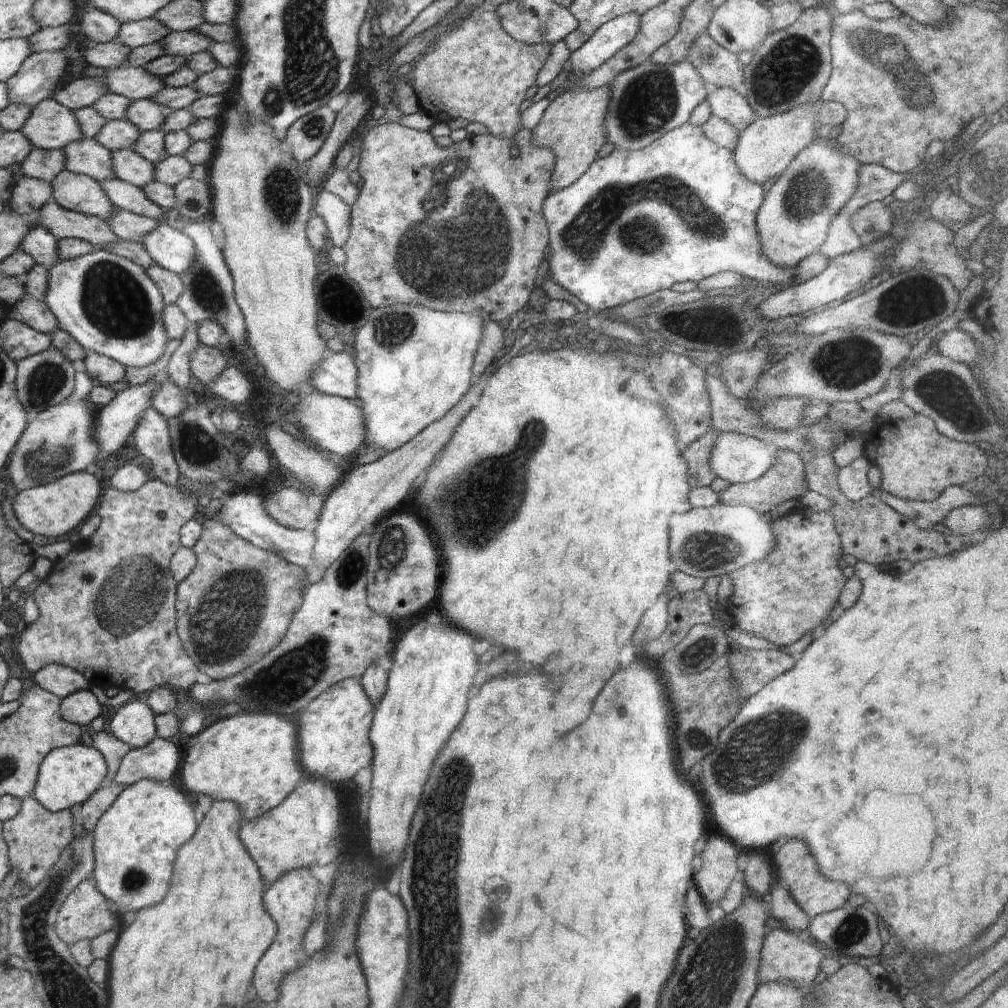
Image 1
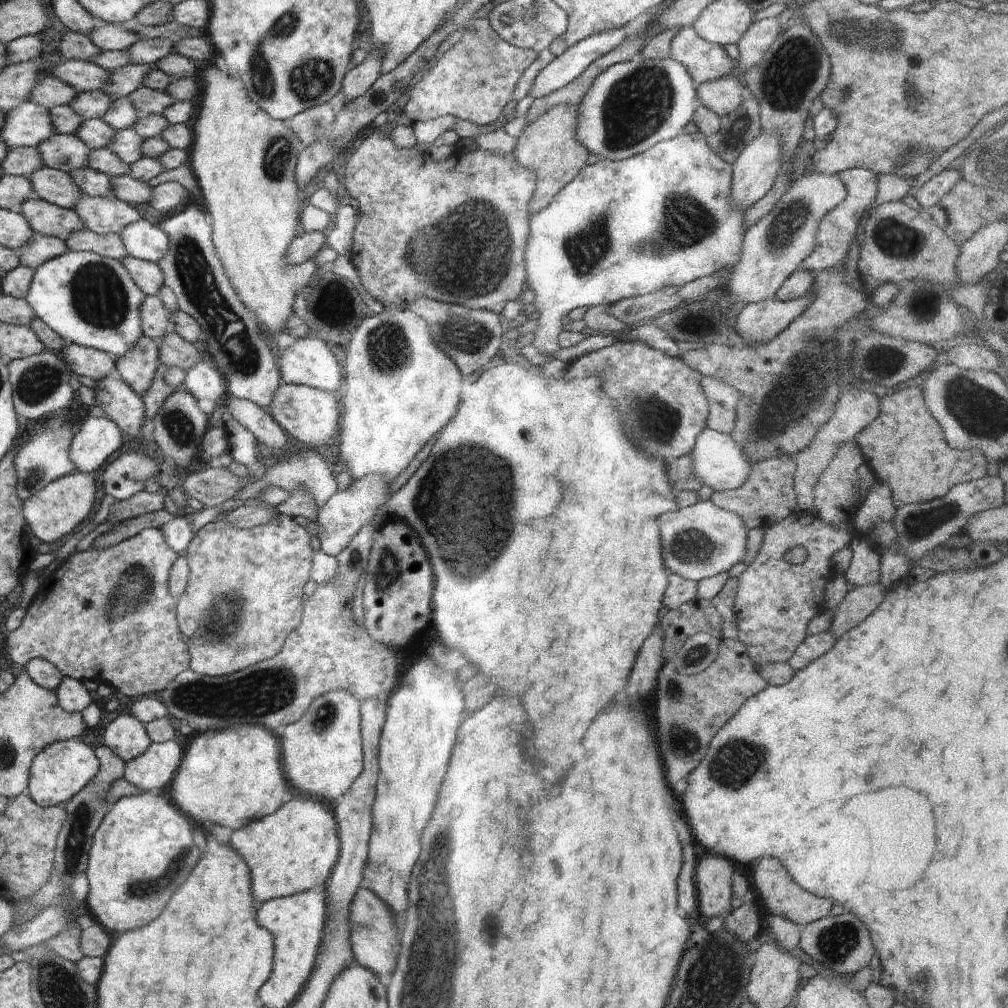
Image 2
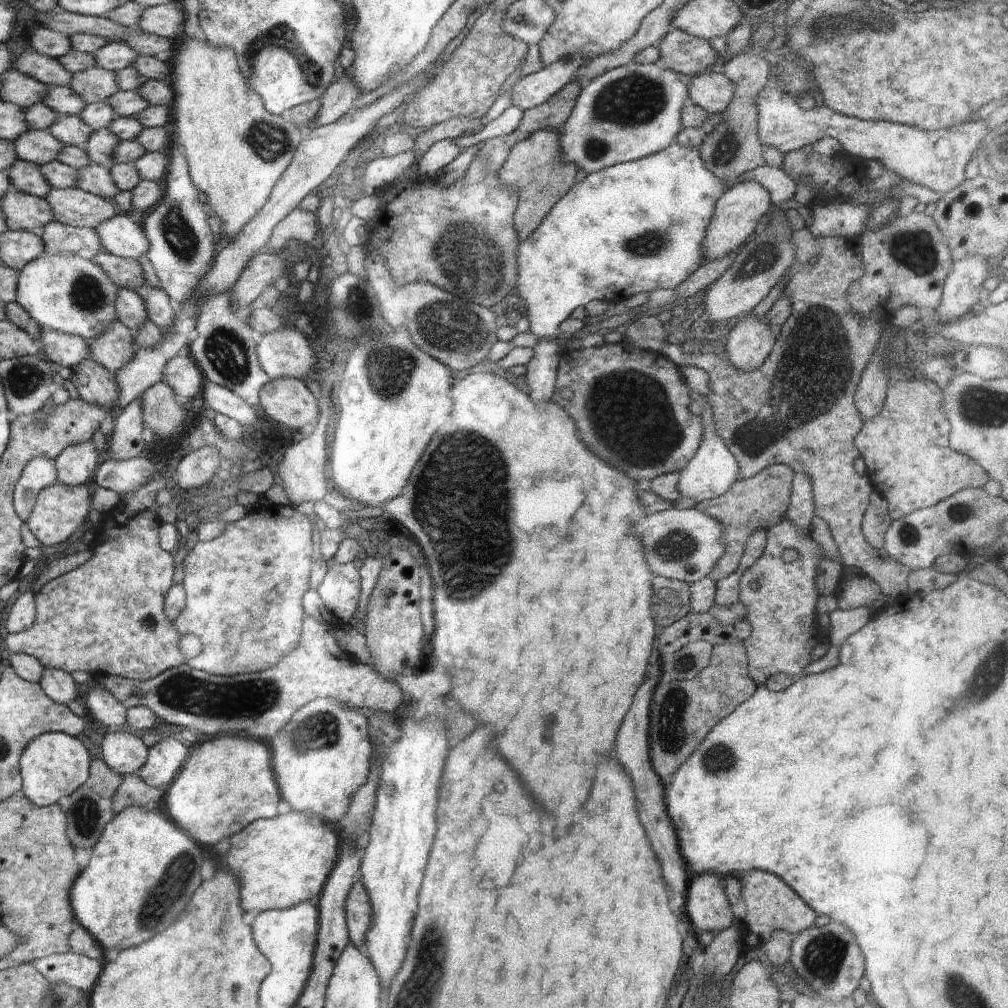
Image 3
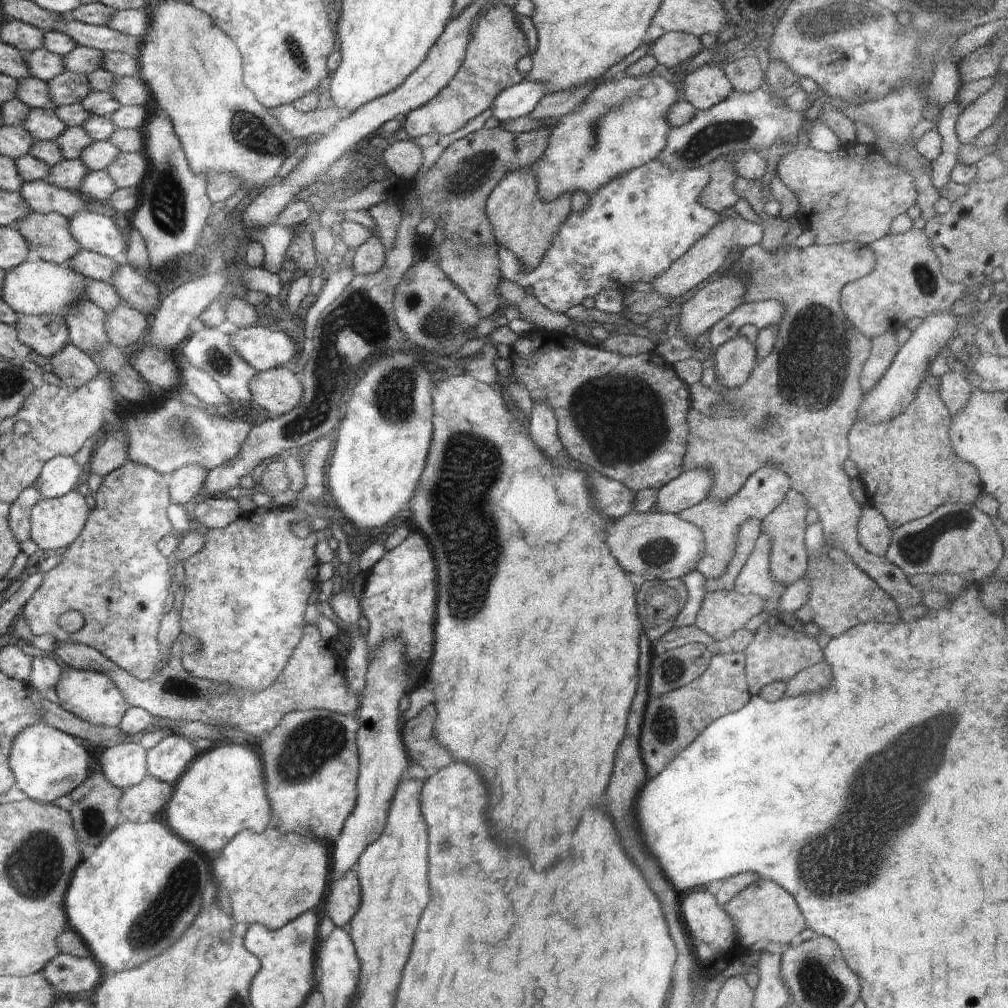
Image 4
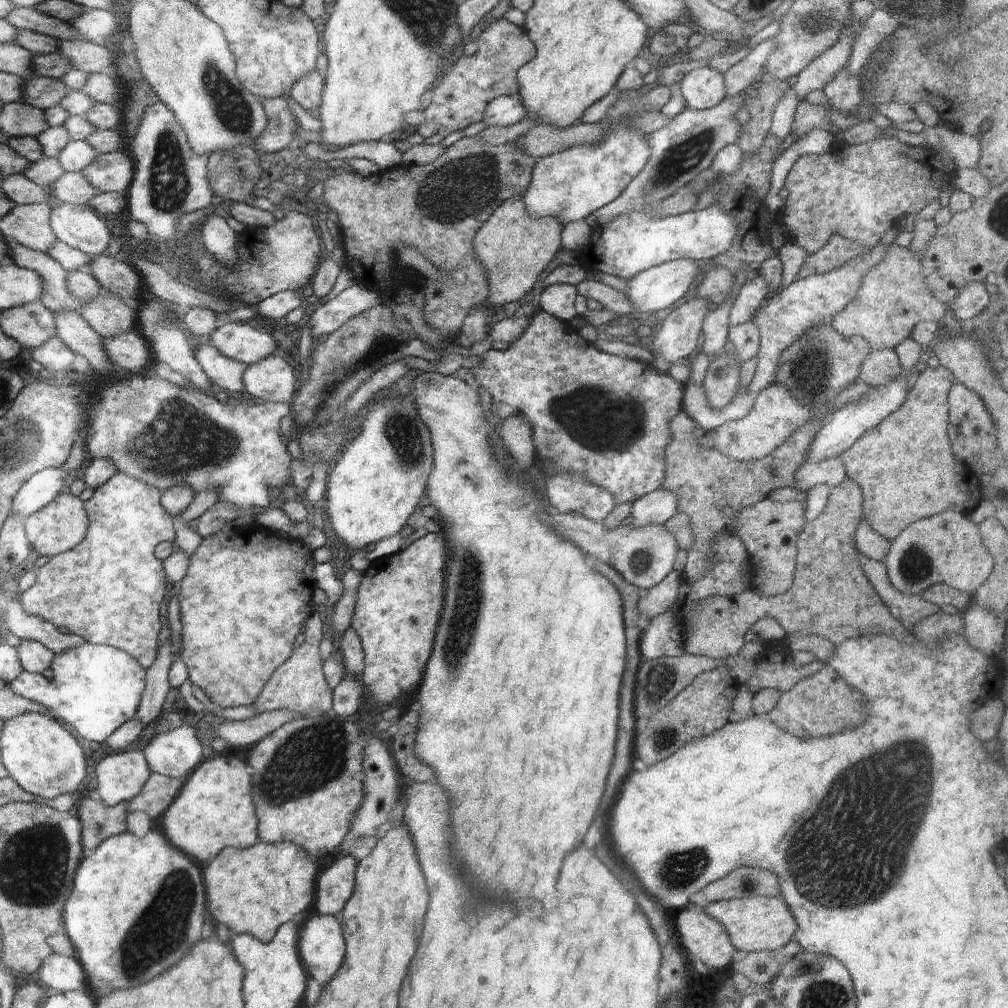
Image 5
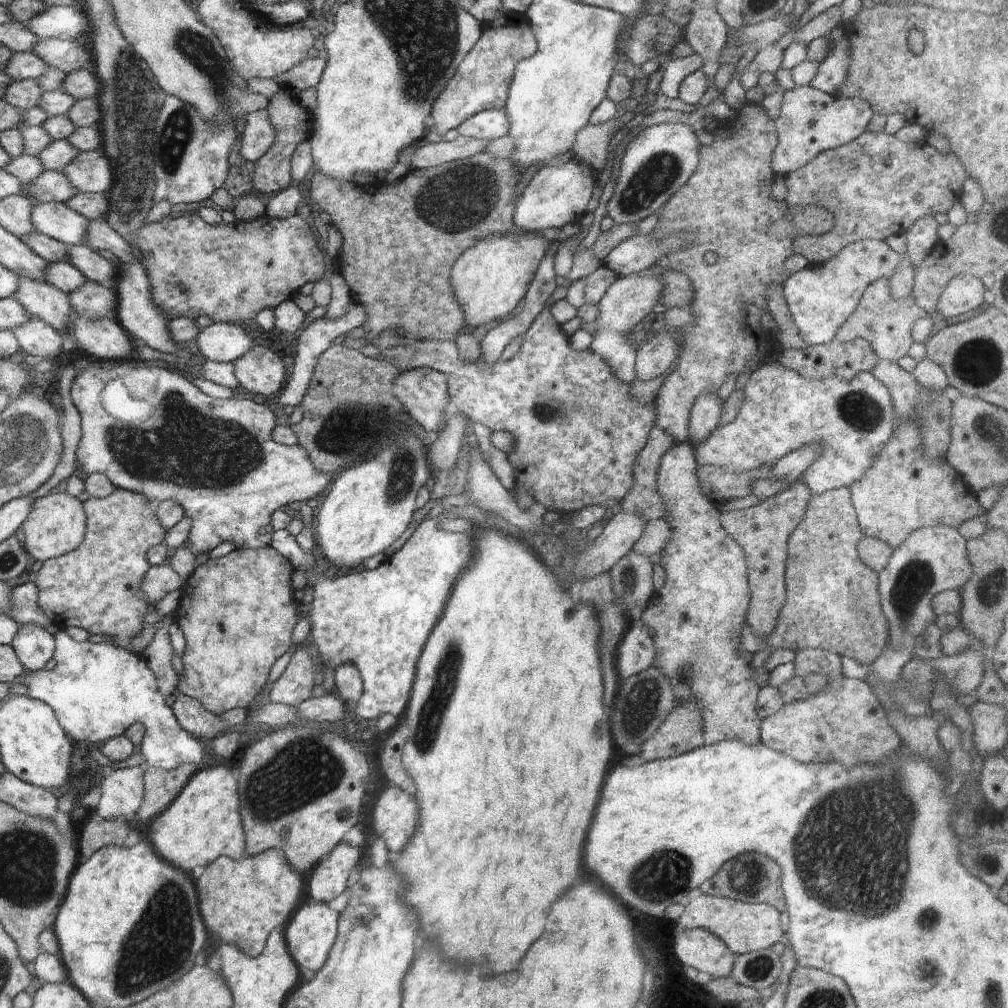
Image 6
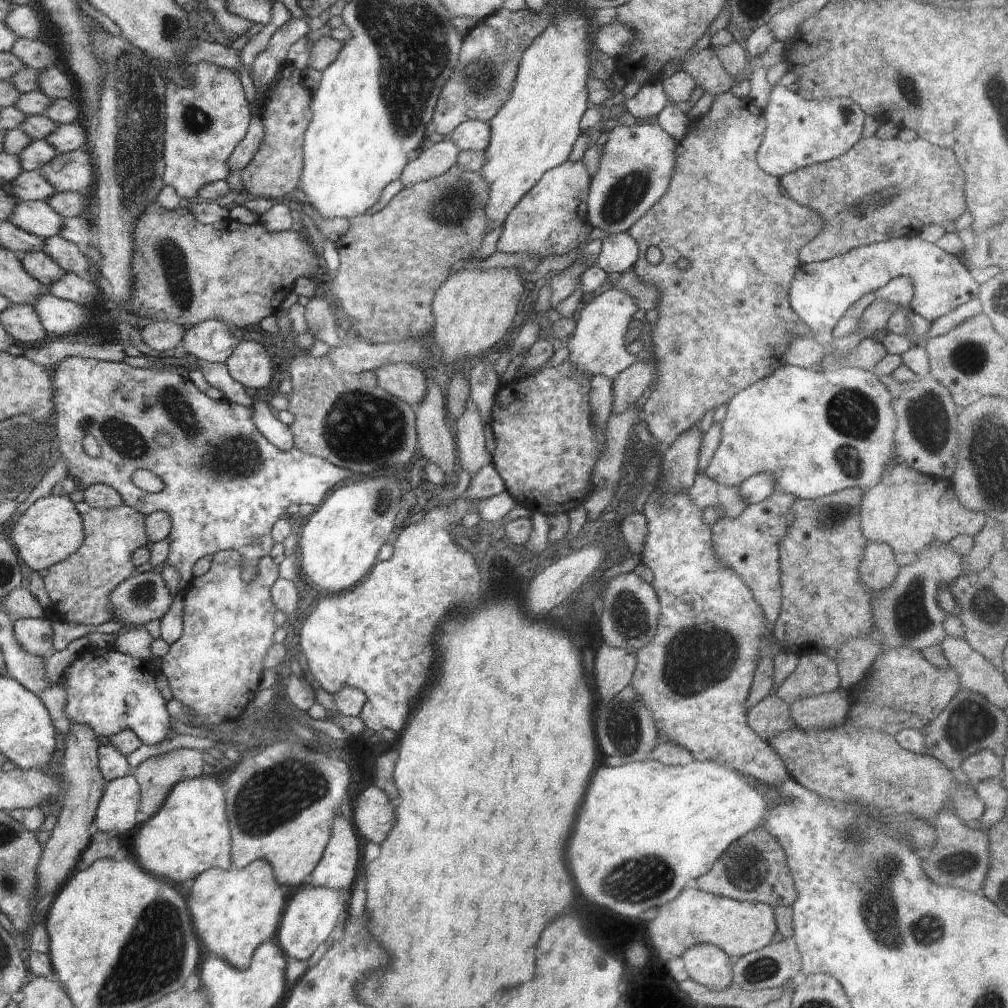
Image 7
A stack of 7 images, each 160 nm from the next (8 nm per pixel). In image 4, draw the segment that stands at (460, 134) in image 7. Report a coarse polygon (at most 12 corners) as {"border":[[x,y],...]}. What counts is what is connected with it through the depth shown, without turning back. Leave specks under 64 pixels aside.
{"border":[[524,78],[494,99],[500,123],[526,117],[546,94]]}

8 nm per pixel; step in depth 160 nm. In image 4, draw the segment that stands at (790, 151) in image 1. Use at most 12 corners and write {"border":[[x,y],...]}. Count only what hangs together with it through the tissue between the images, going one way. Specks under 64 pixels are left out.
{"border":[[725,217],[654,281],[652,292],[684,296],[727,254],[760,245],[763,226]]}

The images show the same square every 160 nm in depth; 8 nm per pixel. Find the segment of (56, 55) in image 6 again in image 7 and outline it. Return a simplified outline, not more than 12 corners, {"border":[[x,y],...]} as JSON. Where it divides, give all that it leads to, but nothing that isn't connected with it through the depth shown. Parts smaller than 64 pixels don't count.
{"border":[[17,38],[9,51],[25,66],[40,71],[59,62],[38,38]]}

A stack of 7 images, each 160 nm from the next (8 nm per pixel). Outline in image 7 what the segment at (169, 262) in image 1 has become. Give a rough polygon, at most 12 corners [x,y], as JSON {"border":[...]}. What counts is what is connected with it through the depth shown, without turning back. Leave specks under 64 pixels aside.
{"border":[[19,201],[9,221],[45,239],[64,220],[46,201]]}

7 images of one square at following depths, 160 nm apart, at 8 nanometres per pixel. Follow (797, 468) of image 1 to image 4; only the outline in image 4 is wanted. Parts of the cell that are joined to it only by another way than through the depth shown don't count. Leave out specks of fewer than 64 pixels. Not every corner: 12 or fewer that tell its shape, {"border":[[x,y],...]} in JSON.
{"border":[[768,465],[732,498],[707,496],[679,512],[705,540],[695,569],[718,578],[734,554],[738,527],[761,522],[790,489]]}

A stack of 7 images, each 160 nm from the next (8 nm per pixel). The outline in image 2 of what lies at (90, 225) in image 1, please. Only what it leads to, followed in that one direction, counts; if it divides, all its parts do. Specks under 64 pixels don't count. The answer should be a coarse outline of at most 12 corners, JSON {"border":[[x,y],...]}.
{"border":[[28,197],[21,213],[34,233],[65,240],[85,228],[72,209]]}

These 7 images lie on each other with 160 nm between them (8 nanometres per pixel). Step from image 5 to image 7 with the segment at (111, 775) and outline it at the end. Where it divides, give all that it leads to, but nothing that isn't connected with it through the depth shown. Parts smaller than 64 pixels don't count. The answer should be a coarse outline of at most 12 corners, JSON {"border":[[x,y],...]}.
{"border":[[131,772],[107,782],[94,817],[99,836],[129,837],[141,790]]}

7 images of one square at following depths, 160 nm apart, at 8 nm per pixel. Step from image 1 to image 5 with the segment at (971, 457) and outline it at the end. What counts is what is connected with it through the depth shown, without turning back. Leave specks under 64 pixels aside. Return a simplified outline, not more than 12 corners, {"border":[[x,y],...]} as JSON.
{"border":[[927,368],[840,456],[889,541],[968,516],[982,484],[947,431],[954,375]]}

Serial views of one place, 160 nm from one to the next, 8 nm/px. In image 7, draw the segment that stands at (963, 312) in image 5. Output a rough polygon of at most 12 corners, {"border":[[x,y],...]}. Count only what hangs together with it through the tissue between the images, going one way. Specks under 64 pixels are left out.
{"border":[[918,236],[799,263],[792,310],[827,352],[852,303],[898,277],[930,322],[976,297]]}

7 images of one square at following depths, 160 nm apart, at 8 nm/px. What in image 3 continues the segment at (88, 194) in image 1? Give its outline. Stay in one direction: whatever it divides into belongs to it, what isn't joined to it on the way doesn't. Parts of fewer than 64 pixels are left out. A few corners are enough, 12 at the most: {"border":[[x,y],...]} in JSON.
{"border":[[17,159],[6,174],[19,192],[45,199],[39,166]]}

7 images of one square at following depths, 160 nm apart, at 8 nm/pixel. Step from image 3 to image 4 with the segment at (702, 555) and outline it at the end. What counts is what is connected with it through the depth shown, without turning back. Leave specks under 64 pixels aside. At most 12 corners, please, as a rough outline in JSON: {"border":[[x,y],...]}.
{"border":[[672,513],[610,520],[606,544],[639,581],[682,579],[703,532]]}

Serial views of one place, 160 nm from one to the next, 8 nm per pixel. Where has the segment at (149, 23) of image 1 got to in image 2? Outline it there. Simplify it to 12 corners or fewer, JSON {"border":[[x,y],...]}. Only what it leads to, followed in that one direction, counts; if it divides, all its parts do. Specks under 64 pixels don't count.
{"border":[[100,23],[88,36],[96,48],[124,51],[138,40],[116,23]]}

